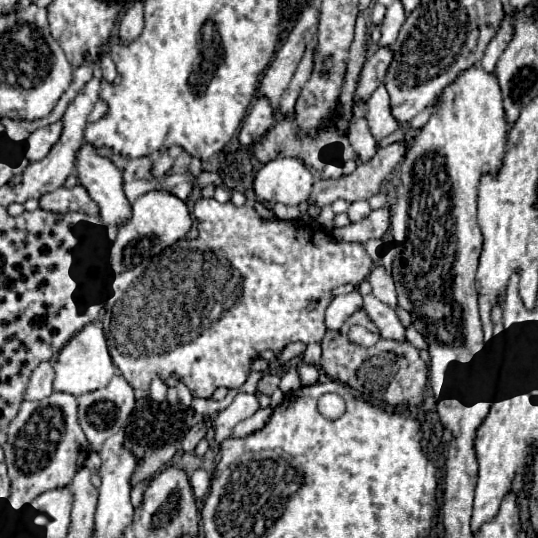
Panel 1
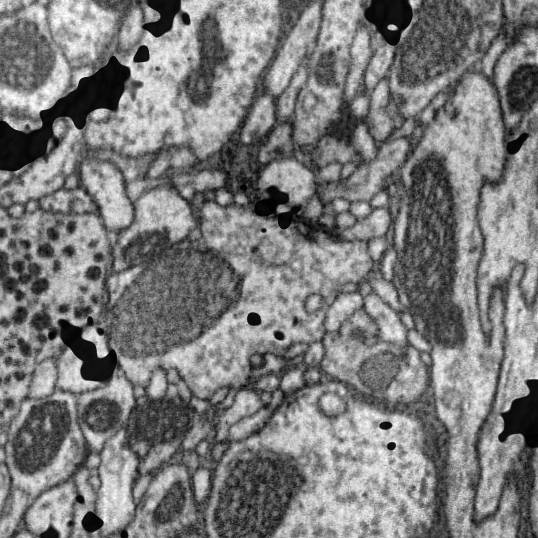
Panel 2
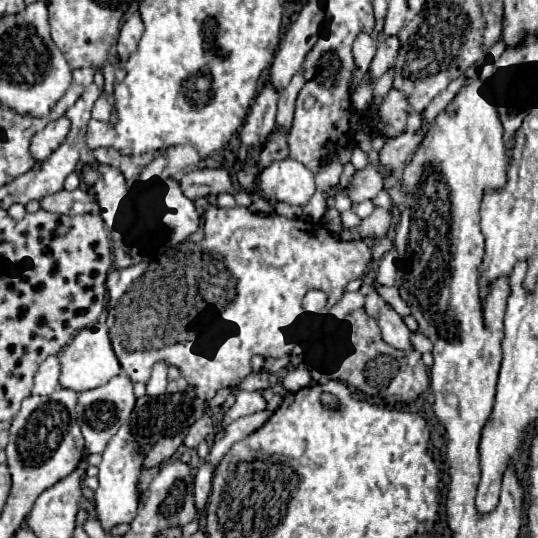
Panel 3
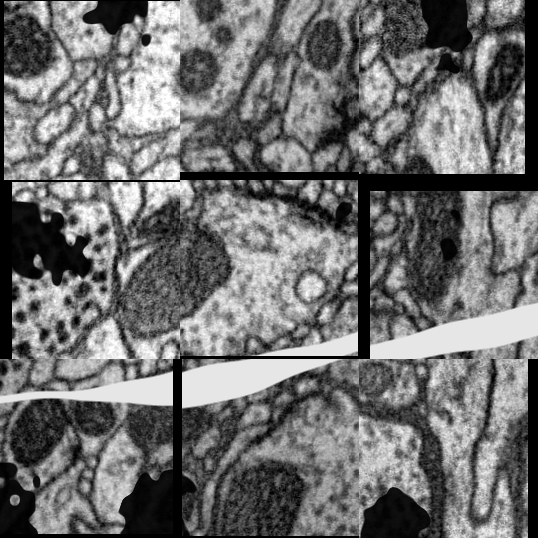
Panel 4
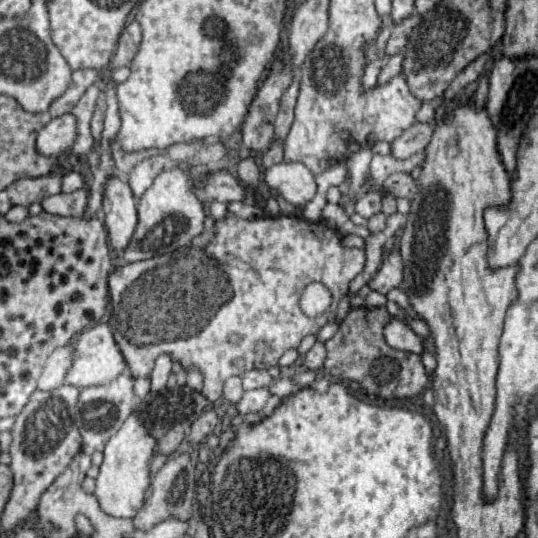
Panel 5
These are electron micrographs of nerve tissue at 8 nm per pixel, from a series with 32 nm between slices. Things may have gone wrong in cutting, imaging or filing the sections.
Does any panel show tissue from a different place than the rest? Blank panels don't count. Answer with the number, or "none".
none

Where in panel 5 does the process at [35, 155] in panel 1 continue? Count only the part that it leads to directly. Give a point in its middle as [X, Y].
[59, 135]

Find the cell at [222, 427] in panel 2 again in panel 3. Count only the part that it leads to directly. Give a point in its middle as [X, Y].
[249, 402]

